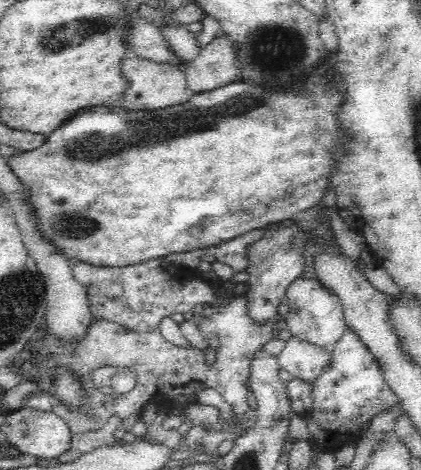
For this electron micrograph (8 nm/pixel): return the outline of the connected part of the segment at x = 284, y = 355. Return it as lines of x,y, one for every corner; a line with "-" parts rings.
298,335
288,338
285,348
277,357
277,363
281,369
306,384
314,382
327,368
330,360
330,347
312,343

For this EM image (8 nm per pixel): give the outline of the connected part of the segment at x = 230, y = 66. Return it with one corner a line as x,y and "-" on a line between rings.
218,37
186,62
183,71
186,87
193,93
205,93
239,81
234,51

